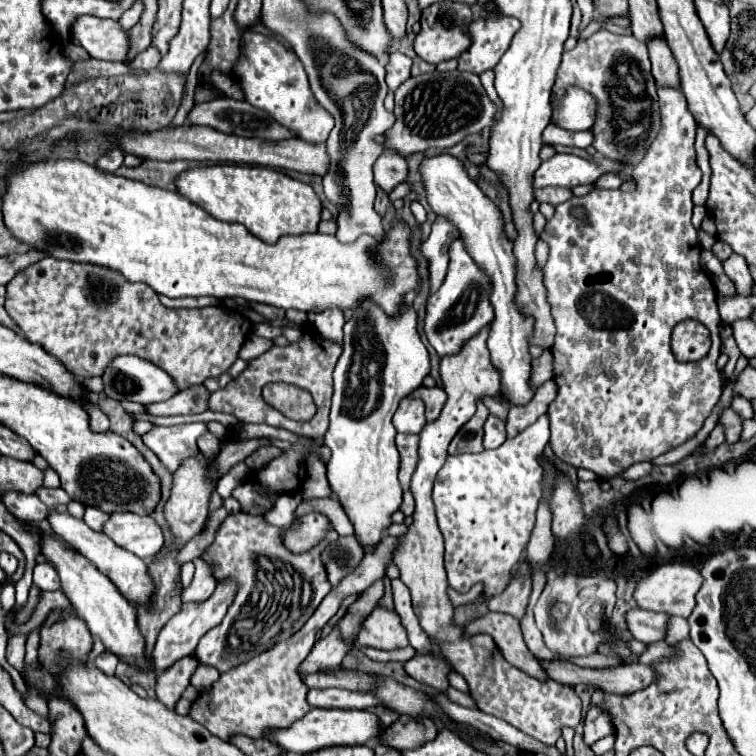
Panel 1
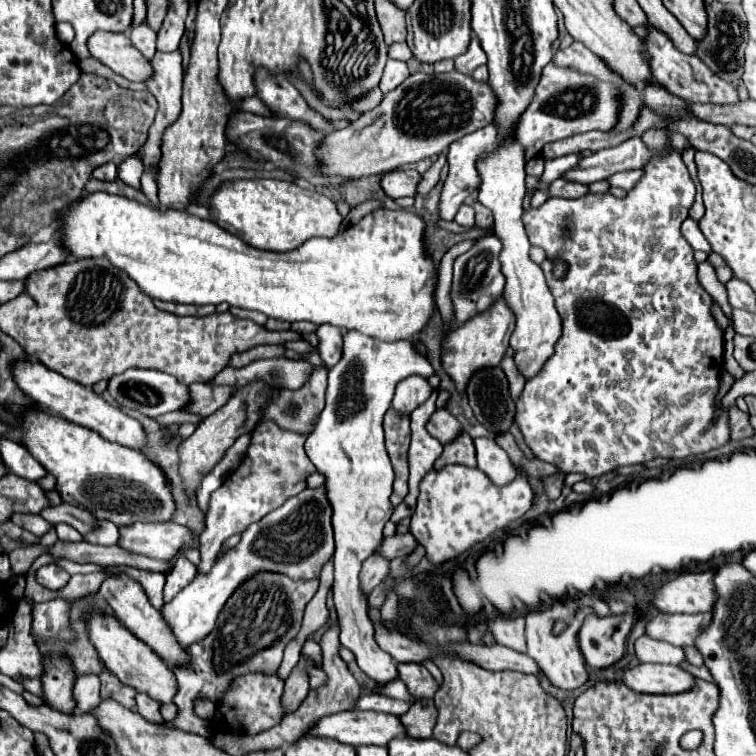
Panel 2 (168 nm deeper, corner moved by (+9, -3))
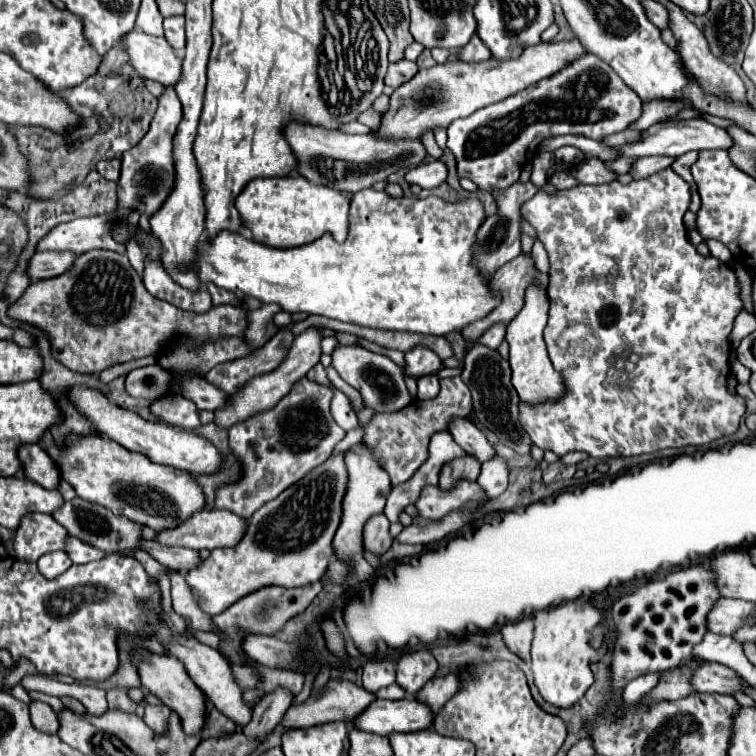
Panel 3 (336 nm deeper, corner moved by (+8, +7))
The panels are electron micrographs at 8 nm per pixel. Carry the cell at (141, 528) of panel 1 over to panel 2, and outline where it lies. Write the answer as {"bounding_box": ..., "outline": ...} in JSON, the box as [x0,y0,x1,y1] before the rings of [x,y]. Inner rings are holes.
{"bounding_box":[119,523,199,561],"outline":[[[133,523],[129,527],[119,527],[119,535],[119,547],[163,561],[169,561],[181,549],[199,547],[191,531],[175,523]]]}

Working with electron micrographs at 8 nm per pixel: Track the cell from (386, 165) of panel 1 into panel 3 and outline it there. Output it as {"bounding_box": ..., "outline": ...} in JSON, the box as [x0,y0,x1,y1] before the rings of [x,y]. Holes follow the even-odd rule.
{"bounding_box":[406,161,448,189],"outline":[[[432,161],[432,163],[422,163],[416,169],[406,173],[408,183],[416,183],[422,189],[434,189],[440,187],[448,177],[448,169],[444,161]]]}

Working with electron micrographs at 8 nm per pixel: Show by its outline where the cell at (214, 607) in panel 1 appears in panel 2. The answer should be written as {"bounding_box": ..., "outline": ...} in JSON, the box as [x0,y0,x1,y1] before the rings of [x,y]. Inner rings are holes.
{"bounding_box":[161,487,335,647],"outline":[[[323,487],[305,489],[299,495],[291,497],[283,507],[271,511],[261,521],[247,527],[243,531],[243,535],[241,535],[241,541],[233,549],[229,549],[221,559],[217,559],[209,573],[197,575],[185,589],[181,589],[175,595],[175,599],[171,603],[163,605],[161,615],[163,615],[165,623],[171,627],[175,639],[179,641],[179,645],[189,647],[191,643],[195,643],[195,641],[209,635],[211,627],[215,627],[215,619],[217,619],[219,611],[223,609],[223,605],[231,597],[231,591],[235,591],[235,587],[239,587],[239,583],[243,583],[243,579],[247,579],[247,575],[253,575],[255,571],[267,569],[267,571],[285,573],[291,579],[301,579],[301,577],[313,579],[313,577],[319,577],[319,571],[321,571],[323,563],[327,559],[331,559],[333,547],[335,547],[335,543],[333,543],[333,529],[331,529],[331,507],[329,507],[329,503],[325,499],[325,491],[323,491]]]}

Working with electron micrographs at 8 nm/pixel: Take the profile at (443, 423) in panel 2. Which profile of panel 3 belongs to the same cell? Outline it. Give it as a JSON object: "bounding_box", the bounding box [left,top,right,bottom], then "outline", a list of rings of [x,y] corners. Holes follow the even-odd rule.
{"bounding_box":[448,421,496,463],"outline":[[[452,421],[452,429],[448,429],[454,437],[454,441],[472,457],[476,457],[480,463],[490,461],[492,457],[496,457],[494,447],[488,443],[486,435],[472,425],[470,421]]]}

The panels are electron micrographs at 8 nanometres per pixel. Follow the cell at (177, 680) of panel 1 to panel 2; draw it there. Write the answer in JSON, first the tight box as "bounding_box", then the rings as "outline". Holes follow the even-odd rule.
{"bounding_box":[137,693,163,723],"outline":[[[137,693],[137,709],[139,709],[139,715],[145,717],[147,721],[151,721],[151,723],[163,723],[161,713],[159,713],[159,707],[161,707],[159,701],[151,699],[145,693]]]}

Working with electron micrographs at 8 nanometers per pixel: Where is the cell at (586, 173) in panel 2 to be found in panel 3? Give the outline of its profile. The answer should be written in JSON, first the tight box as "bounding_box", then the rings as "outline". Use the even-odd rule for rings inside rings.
{"bounding_box":[620,121,734,157],"outline":[[[676,121],[676,123],[656,123],[642,133],[642,139],[620,147],[620,157],[646,157],[646,155],[684,155],[688,151],[706,149],[730,149],[734,145],[726,129],[720,129],[708,121]]]}

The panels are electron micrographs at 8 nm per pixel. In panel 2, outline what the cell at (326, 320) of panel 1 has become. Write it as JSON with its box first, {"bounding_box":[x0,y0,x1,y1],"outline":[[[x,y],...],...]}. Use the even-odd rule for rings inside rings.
{"bounding_box":[315,325,341,367],"outline":[[[319,325],[315,333],[319,337],[317,345],[319,357],[323,359],[325,365],[333,367],[341,355],[341,329],[335,325]]]}

